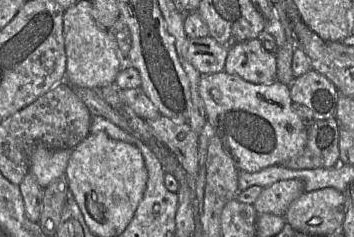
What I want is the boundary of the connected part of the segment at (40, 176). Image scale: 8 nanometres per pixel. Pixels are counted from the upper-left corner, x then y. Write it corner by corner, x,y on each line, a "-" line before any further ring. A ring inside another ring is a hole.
37,147
30,155
29,170
38,184
46,188
54,180
65,176
72,149

